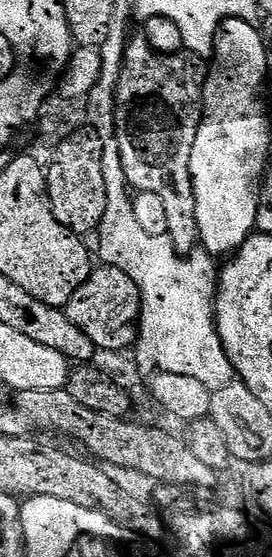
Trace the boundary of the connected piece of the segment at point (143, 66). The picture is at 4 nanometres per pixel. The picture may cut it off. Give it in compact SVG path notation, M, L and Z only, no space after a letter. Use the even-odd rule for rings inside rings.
M142 38L136 45L124 51L124 69L117 87L116 119L117 137L121 147L122 167L133 190L160 195L165 201L168 226L167 237L177 252L187 255L198 245L198 223L196 222L196 200L192 194L190 155L198 127L204 122L204 82L206 65L201 58L187 52L174 55L155 53Z

